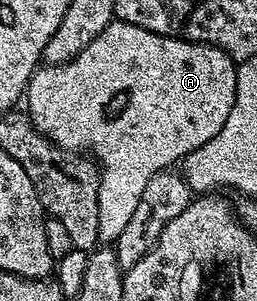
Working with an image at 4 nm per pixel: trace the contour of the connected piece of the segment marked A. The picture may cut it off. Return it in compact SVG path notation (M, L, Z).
M115 18L72 62L39 66L32 74L24 108L36 130L64 152L89 154L100 169L99 241L113 242L120 238L140 202L140 194L144 194L144 186L156 174L173 169L192 150L200 150L208 138L220 134L220 126L228 122L232 102L236 102L237 73L236 61L216 46L161 36Z

